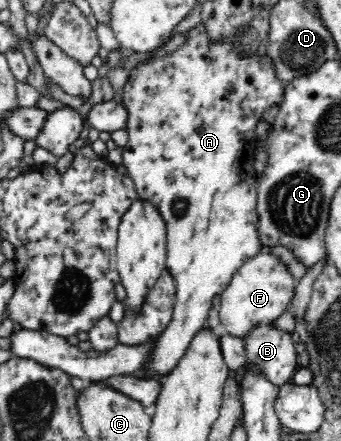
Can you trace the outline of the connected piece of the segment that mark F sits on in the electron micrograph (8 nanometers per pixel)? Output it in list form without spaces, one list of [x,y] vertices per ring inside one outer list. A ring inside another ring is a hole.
[[[269,247],[264,248],[242,264],[221,293],[218,307],[220,322],[228,333],[238,337],[242,337],[254,324],[273,322],[294,299],[296,285],[287,263]]]

